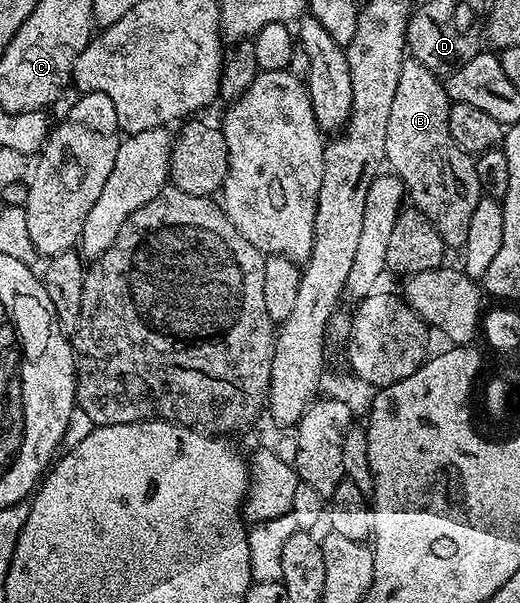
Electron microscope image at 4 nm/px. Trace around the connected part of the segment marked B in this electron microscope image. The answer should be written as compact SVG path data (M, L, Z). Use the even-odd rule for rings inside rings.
M408 57L401 66L399 84L396 85L395 100L392 101L391 116L388 119L386 160L389 168L402 180L413 206L426 215L431 224L440 233L441 239L451 250L465 248L468 229L472 215L482 198L480 186L482 180L478 175L475 158L455 143L451 137L450 104L445 84L439 76L425 69L424 65Z

